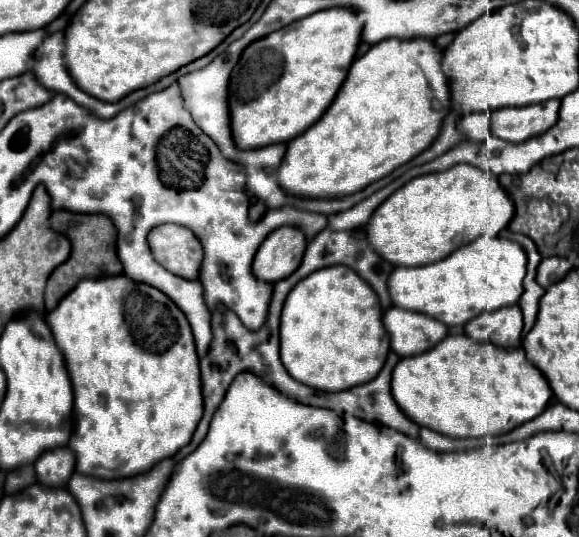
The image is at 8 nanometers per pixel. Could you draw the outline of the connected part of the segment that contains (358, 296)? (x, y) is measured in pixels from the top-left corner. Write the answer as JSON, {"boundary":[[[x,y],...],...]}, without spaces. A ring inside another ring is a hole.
{"boundary":[[[327,266],[297,282],[289,292],[281,314],[281,360],[287,372],[317,390],[337,392],[375,378],[389,354],[389,334],[381,322],[381,304],[375,290],[349,266]]]}

